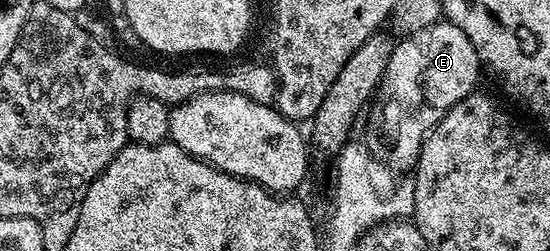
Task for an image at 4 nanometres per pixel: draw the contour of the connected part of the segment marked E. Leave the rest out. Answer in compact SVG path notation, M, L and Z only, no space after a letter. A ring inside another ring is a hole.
M441 19L430 27L422 27L422 31L401 36L392 46L390 63L384 72L383 82L378 90L379 96L384 96L380 105L380 133L388 140L384 149L384 161L396 173L415 170L416 161L420 158L420 149L424 146L424 139L432 132L432 128L466 95L470 95L476 88L476 80L480 77L482 62L476 53L474 43L466 39L466 31L458 27L453 21Z

